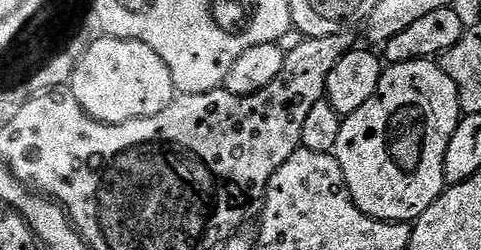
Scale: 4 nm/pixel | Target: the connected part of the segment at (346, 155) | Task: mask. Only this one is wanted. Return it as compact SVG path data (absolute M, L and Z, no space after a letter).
M435 60L407 61L388 65L378 83L378 91L358 111L340 122L334 155L342 167L346 187L354 203L367 217L379 221L414 223L430 208L446 188L444 160L450 135L458 127L462 114L458 103L458 87Z

